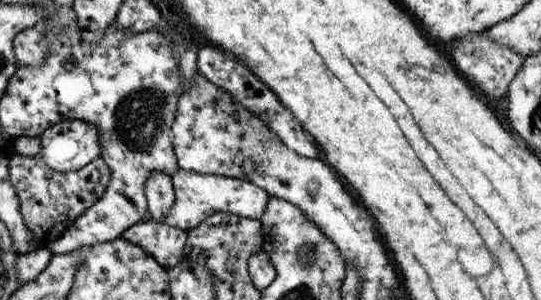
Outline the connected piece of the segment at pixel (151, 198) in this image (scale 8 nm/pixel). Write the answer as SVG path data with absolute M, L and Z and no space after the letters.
M151 173L151 177L145 183L145 194L148 203L147 219L163 223L169 209L173 207L172 178L161 173Z

